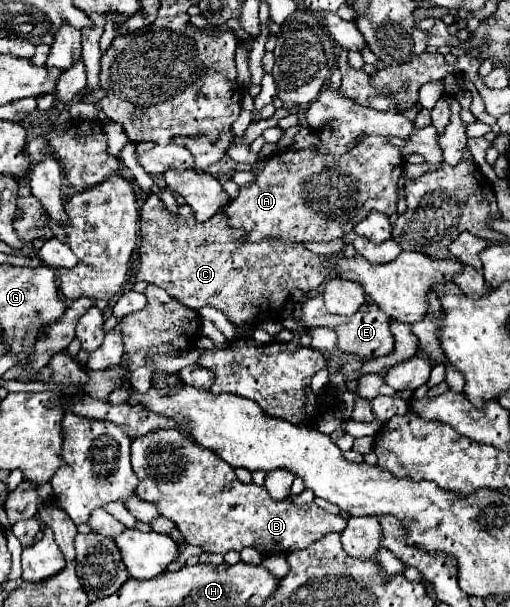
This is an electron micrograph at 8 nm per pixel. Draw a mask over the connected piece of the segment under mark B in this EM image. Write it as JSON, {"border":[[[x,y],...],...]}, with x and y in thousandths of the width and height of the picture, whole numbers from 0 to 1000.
{"border":[[[304,708],[288,718],[276,718],[257,728],[257,764],[273,787],[269,817],[288,827],[300,827],[316,850],[331,853],[359,886],[371,896],[398,903],[410,913],[441,913],[449,906],[473,909],[484,900],[504,903],[512,913],[543,913],[543,909],[575,909],[594,906],[606,896],[622,893],[645,876],[673,876],[680,857],[665,847],[649,847],[629,840],[618,827],[598,834],[578,834],[567,820],[563,824],[535,824],[516,801],[504,797],[476,797],[461,787],[457,771],[437,761],[418,741],[406,741],[382,731],[375,722],[363,722],[351,708]]]}

